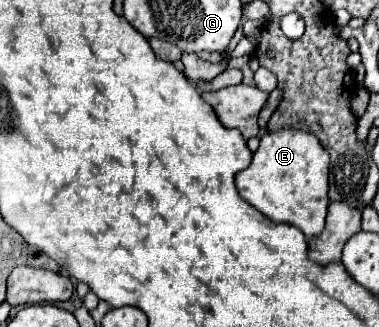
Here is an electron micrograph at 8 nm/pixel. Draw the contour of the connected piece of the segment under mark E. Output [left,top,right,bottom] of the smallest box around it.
[236,132,330,240]

